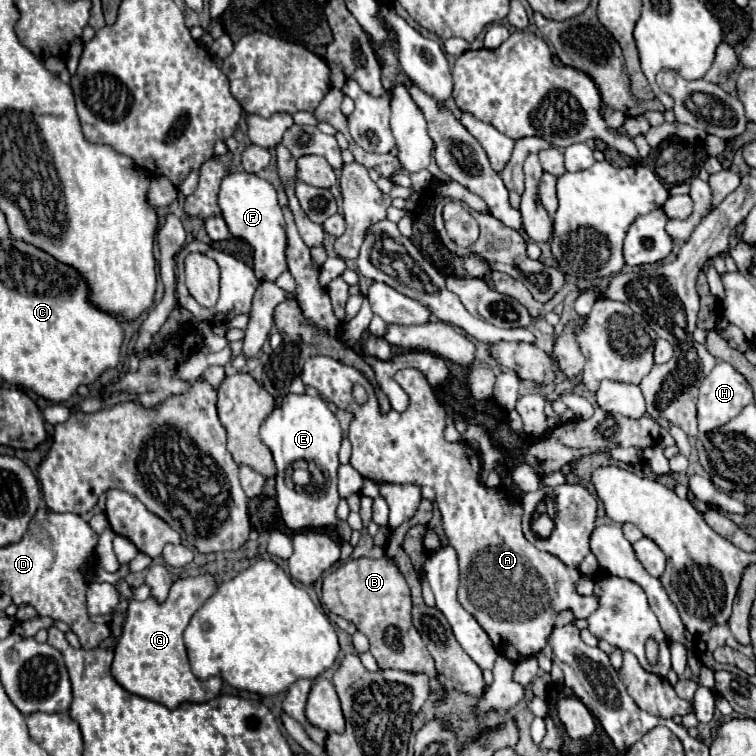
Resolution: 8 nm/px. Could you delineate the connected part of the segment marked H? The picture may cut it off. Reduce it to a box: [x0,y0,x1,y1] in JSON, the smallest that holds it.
[698,362,754,432]

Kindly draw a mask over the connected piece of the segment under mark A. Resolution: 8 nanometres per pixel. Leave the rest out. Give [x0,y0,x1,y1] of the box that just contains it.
[300,358,596,662]

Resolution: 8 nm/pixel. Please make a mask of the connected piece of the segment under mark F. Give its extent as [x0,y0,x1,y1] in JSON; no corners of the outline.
[218,172,288,282]

